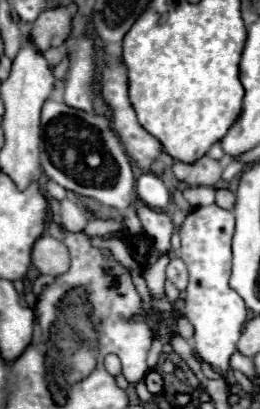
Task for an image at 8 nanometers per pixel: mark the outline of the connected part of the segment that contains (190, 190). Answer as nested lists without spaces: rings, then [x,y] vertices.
[[[187,187],[183,191],[183,197],[191,203],[193,209],[199,209],[199,207],[207,207],[207,205],[215,203],[215,189],[211,189],[211,187]]]

